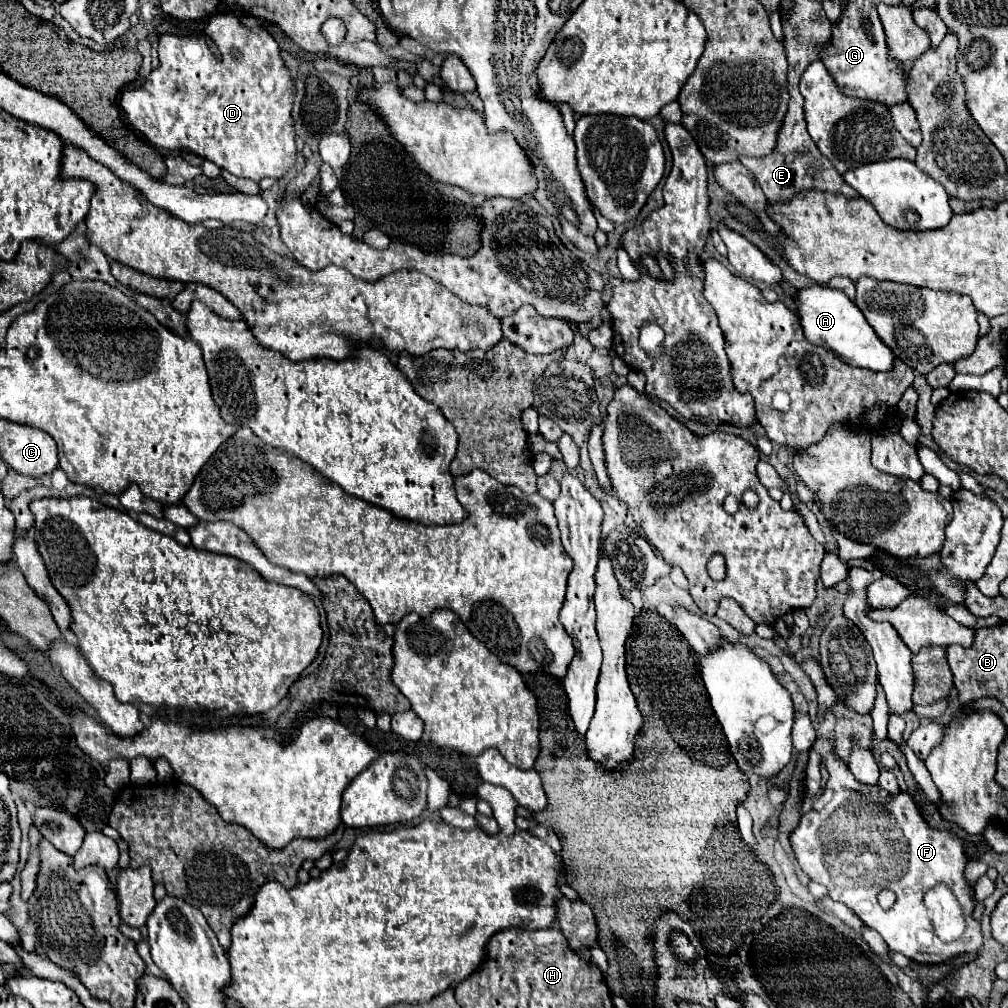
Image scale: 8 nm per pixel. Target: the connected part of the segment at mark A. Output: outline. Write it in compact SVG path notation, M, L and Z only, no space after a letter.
M815 284L811 288L799 290L795 304L797 304L797 316L801 322L803 334L809 342L835 352L841 360L849 362L851 366L859 366L867 370L893 368L893 360L895 360L893 352L877 338L875 330L867 324L865 316L855 306L855 302L851 302L841 290Z

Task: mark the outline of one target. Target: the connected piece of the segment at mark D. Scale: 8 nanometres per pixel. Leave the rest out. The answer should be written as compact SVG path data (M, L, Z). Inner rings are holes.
M217 14L209 18L209 24L205 28L205 38L193 38L193 36L175 36L175 34L163 34L159 36L159 66L155 70L151 70L151 74L145 78L145 84L139 88L127 88L121 92L119 98L119 108L121 114L125 116L125 120L139 130L153 146L157 148L165 148L165 150L177 150L177 148L185 148L195 152L197 156L217 164L223 170L229 170L231 174L239 176L239 178L249 178L259 182L261 178L269 176L269 178L281 178L295 162L295 138L293 138L293 122L289 118L289 108L293 102L293 78L289 76L289 70L285 68L281 56L279 56L279 46L275 42L275 38L265 30L265 28L245 28L239 18L235 14ZM233 52L239 54L239 58L233 56Z

